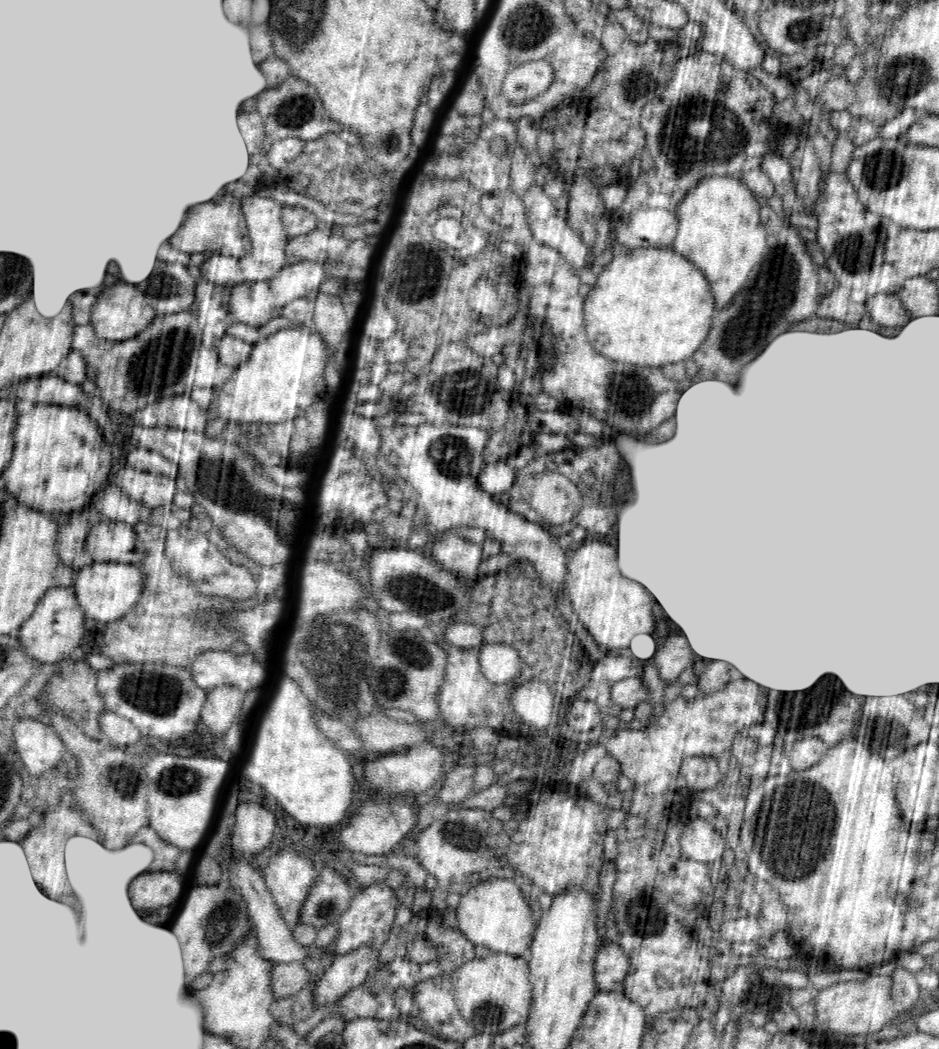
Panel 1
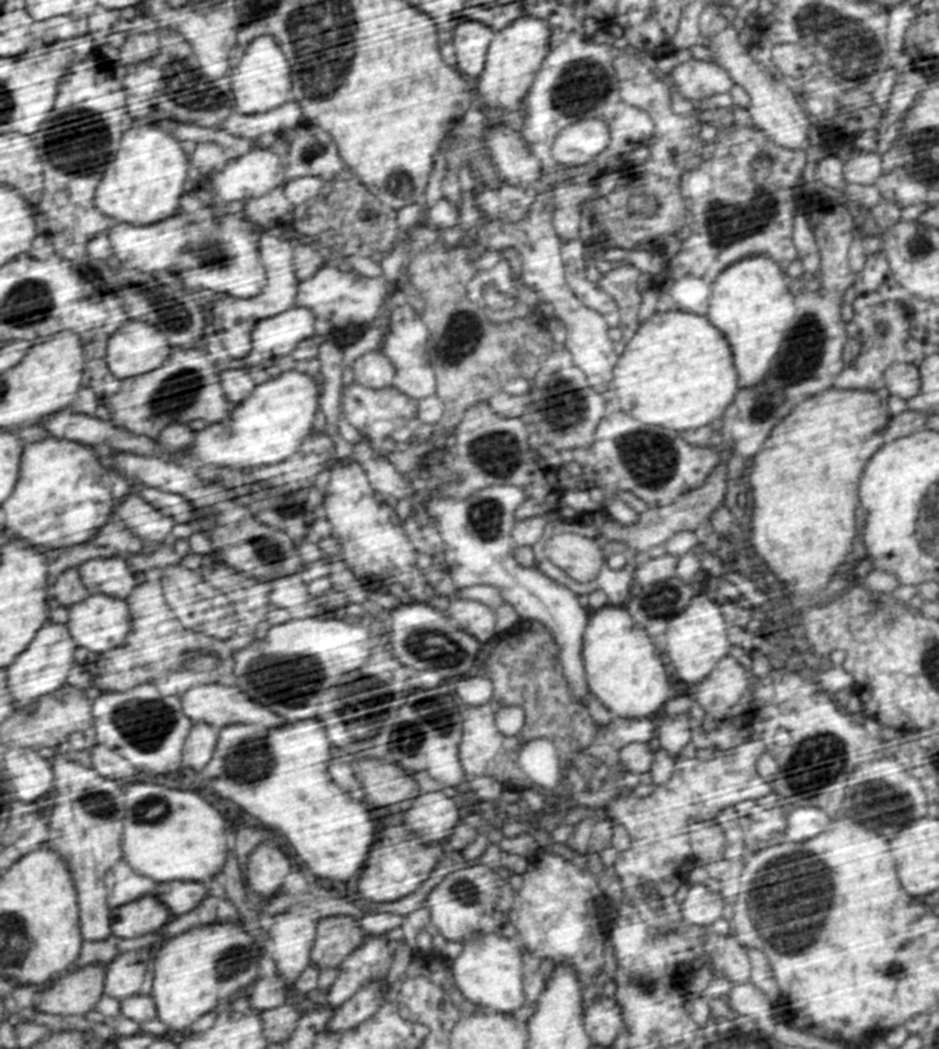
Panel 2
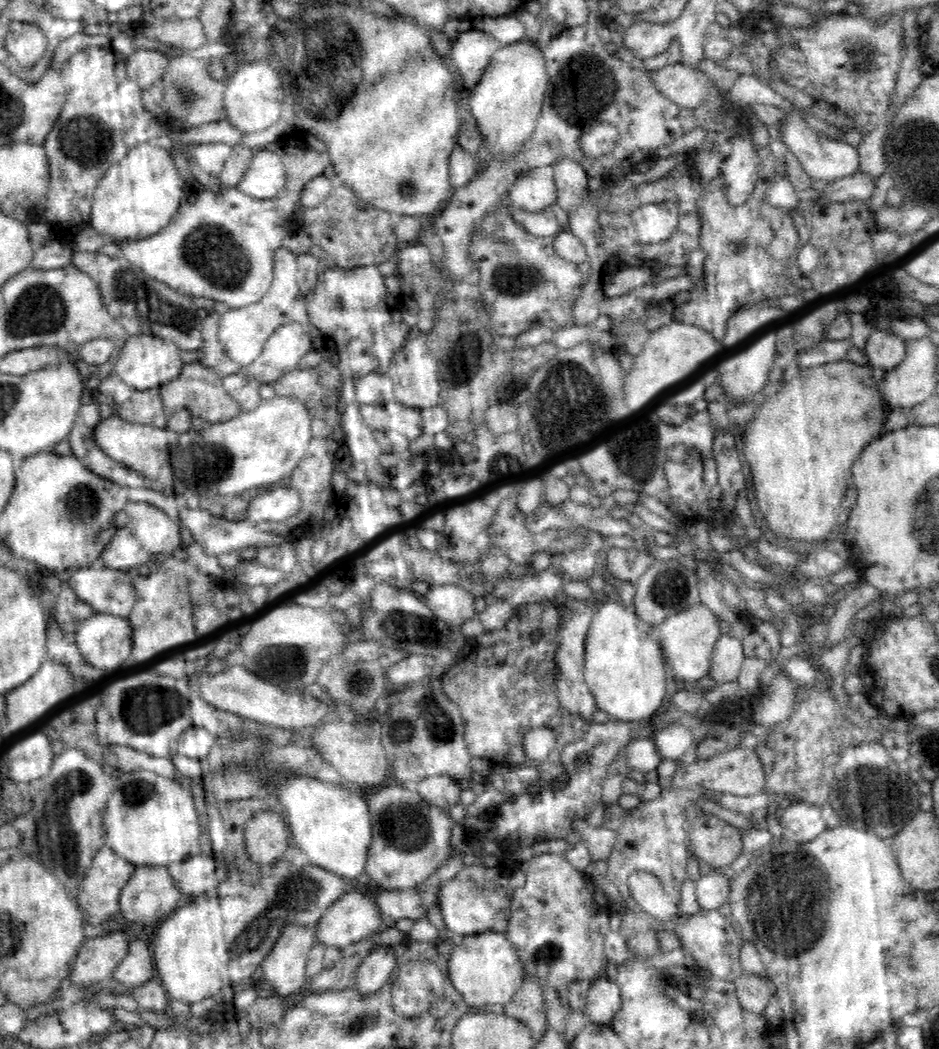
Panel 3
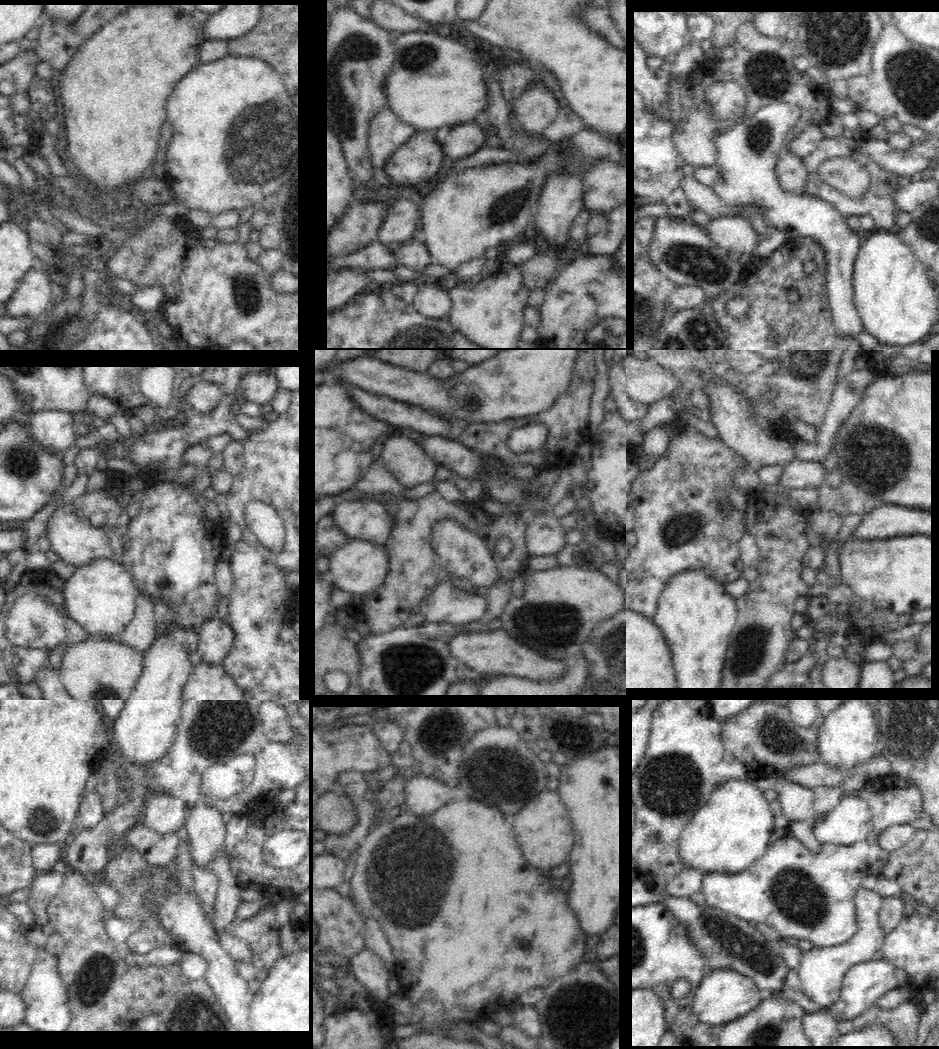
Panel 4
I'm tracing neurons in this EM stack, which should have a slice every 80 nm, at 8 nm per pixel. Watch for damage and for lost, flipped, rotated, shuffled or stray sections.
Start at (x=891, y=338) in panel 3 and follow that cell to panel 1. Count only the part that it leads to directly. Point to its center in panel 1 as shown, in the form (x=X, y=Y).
(x=887, y=310)

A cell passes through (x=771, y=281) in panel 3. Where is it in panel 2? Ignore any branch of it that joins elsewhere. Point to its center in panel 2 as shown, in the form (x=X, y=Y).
(x=742, y=202)

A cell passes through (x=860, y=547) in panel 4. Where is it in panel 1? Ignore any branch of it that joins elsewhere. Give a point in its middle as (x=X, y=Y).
(x=921, y=187)

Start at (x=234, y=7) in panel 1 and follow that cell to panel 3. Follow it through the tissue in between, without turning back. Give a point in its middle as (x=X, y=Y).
(x=253, y=96)

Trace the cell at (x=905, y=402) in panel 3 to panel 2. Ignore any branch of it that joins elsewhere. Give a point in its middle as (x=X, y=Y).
(x=938, y=376)

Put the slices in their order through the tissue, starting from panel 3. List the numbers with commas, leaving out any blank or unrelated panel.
3, 4, 2, 1

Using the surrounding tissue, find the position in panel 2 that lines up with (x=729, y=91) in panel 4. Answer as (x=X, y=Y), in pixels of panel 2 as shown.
(x=458, y=472)

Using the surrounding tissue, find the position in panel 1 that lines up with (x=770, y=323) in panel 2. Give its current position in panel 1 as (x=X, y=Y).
(x=741, y=253)

